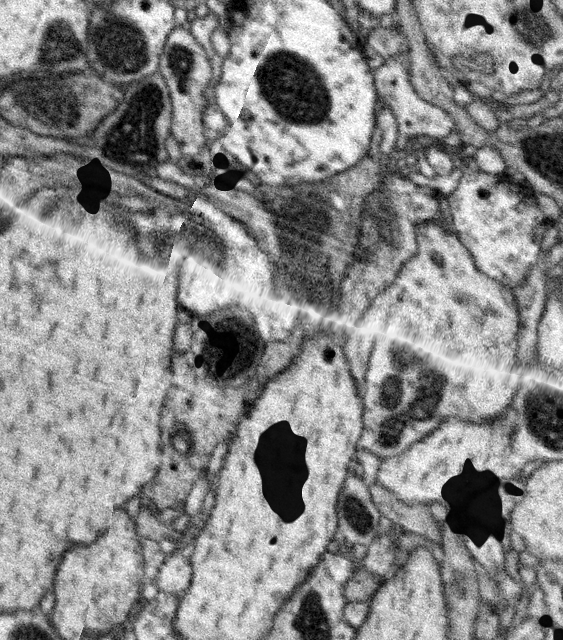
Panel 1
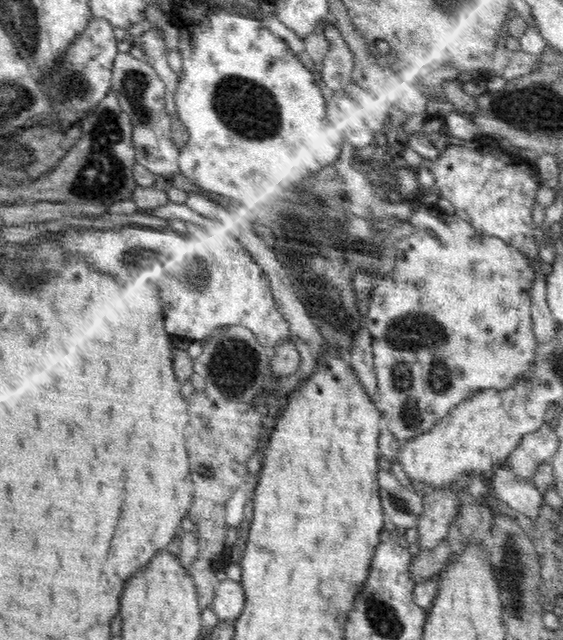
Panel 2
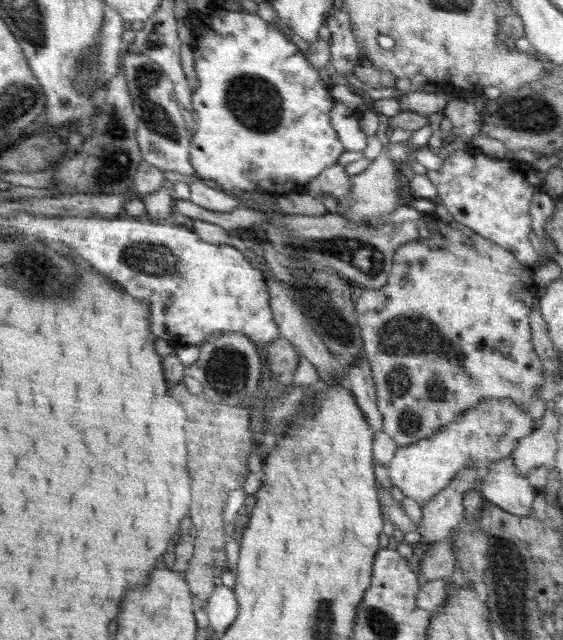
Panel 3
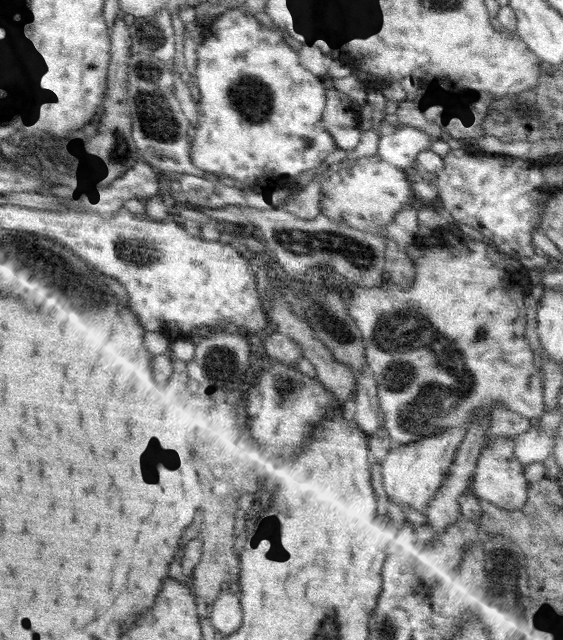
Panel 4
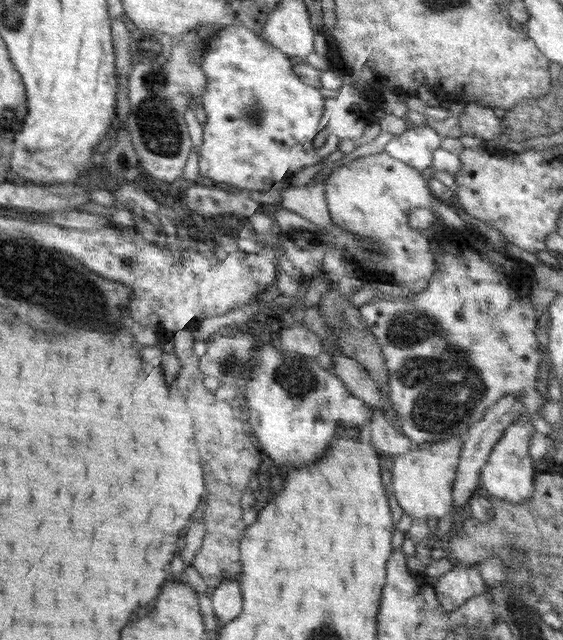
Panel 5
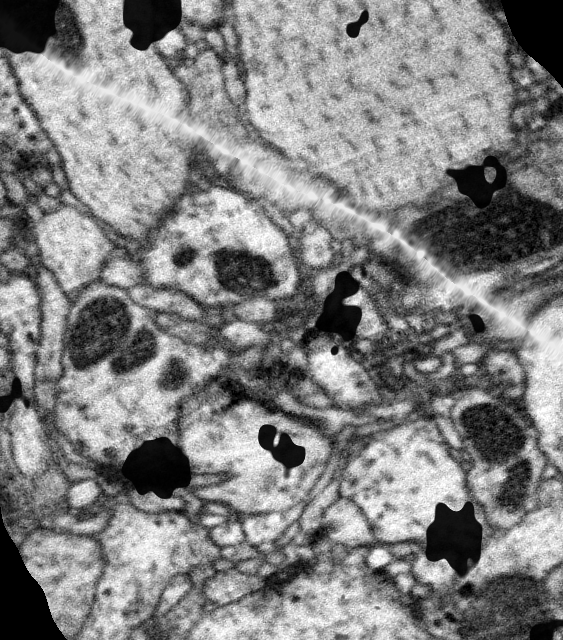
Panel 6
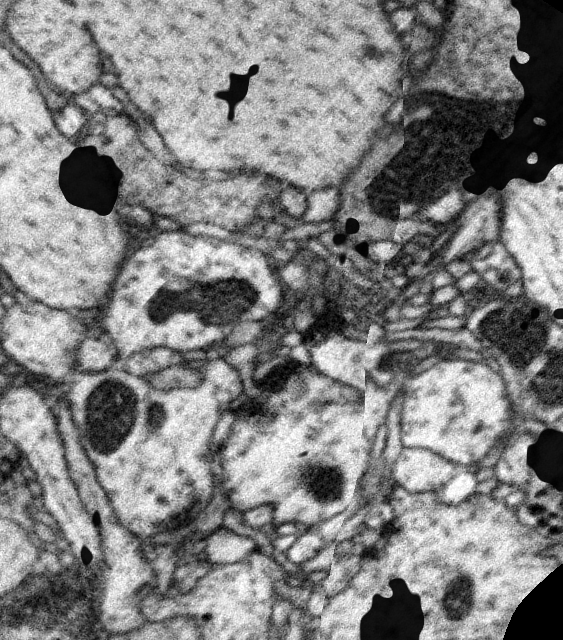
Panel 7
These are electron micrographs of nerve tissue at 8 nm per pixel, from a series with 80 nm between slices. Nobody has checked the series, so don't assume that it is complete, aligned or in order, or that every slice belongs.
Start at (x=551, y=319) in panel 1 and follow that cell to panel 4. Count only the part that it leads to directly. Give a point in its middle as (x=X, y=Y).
(x=561, y=318)

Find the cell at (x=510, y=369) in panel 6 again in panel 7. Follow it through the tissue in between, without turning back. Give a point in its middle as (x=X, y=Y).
(x=491, y=262)

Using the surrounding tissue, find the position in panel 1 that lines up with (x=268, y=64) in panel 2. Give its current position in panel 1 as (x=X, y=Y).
(x=328, y=50)

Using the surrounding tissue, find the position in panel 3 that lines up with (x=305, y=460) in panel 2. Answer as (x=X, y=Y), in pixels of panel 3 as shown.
(x=299, y=465)

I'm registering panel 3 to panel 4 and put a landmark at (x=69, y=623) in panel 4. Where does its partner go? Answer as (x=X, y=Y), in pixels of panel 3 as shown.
(x=64, y=619)

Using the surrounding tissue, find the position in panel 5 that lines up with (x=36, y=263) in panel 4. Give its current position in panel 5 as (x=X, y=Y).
(x=37, y=274)

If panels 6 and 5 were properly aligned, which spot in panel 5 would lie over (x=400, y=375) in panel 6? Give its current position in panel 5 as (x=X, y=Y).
(x=209, y=223)

